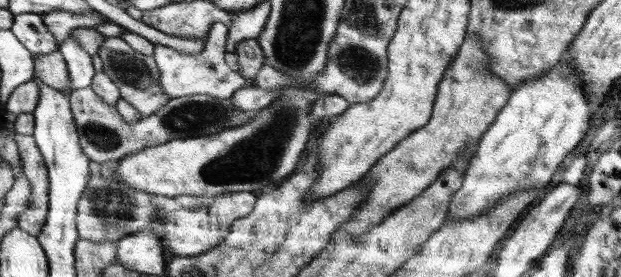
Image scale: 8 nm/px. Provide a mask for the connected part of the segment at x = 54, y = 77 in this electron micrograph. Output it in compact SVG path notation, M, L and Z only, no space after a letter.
M54 50L49 54L38 54L34 57L34 69L45 84L58 90L66 90L70 86L70 73L62 52Z

